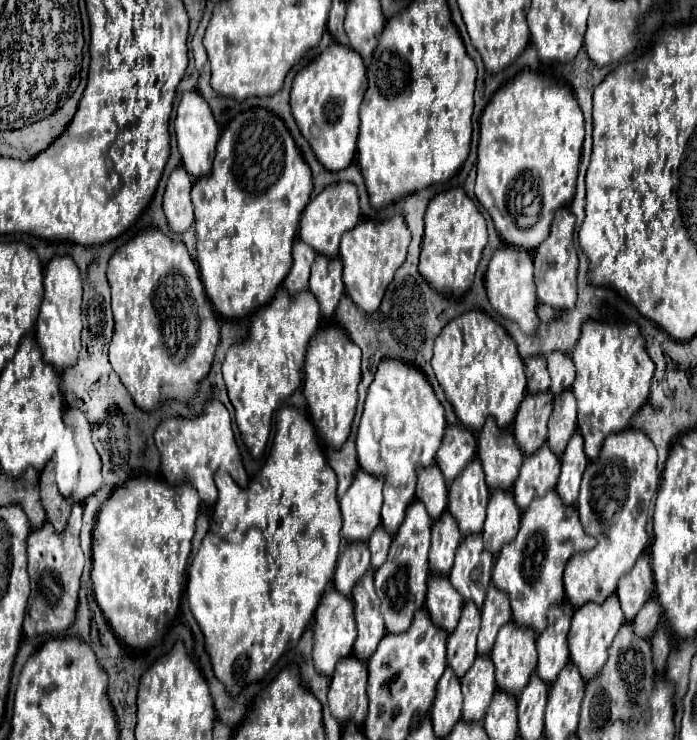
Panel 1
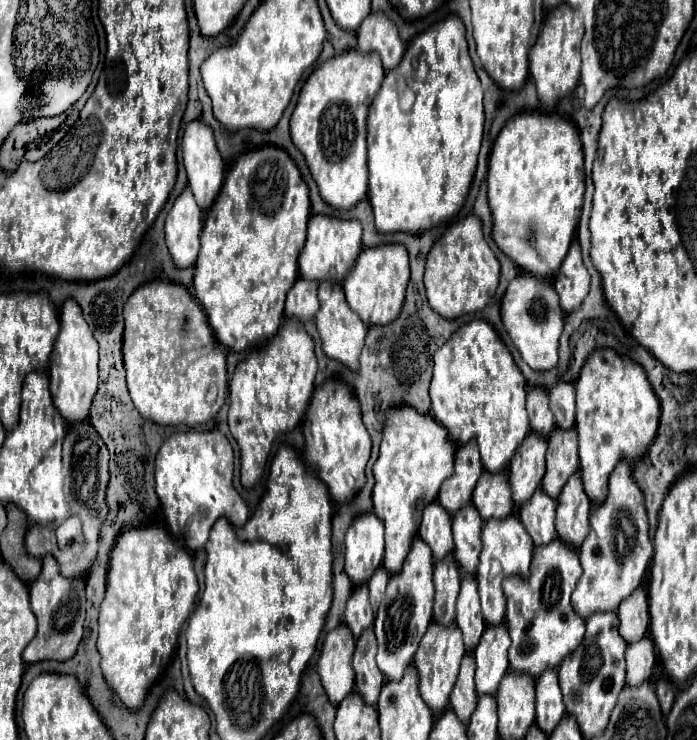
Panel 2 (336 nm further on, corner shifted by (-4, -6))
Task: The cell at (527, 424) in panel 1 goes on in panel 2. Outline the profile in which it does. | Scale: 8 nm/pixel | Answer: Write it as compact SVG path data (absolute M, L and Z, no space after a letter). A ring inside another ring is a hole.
M530 432L510 462L510 488L514 506L520 508L540 486L546 472L546 438Z

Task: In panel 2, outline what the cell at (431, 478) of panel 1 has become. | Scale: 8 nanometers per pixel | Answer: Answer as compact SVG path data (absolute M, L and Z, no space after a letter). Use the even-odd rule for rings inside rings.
M432 502L424 508L418 536L430 546L434 560L440 560L440 556L448 556L448 552L454 550L450 514L438 502Z

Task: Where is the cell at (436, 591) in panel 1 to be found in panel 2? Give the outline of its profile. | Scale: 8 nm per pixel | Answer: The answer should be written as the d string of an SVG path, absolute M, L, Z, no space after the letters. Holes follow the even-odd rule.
M432 622L428 626L428 632L424 634L424 640L420 642L420 648L416 650L412 664L414 664L416 674L418 674L420 696L430 706L434 716L440 716L440 712L444 712L444 708L448 708L448 696L454 688L458 668L460 668L464 654L466 654L464 642L462 642L462 636L460 636L460 630L456 628L456 624L450 624L450 628L442 628L440 624Z

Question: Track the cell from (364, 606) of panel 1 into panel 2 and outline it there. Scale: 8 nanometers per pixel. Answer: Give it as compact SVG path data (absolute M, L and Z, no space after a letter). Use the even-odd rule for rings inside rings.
M368 628L368 632L358 638L352 668L356 672L356 692L364 696L366 704L378 706L378 694L384 684L384 674L376 668L376 636L372 628Z

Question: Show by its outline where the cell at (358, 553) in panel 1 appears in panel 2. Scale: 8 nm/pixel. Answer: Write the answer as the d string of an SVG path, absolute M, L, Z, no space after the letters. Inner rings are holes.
M356 586L352 598L348 600L346 606L346 614L344 614L344 622L348 624L348 628L352 628L352 634L358 638L366 628L372 626L374 622L374 612L370 606L370 598L368 598L368 586Z

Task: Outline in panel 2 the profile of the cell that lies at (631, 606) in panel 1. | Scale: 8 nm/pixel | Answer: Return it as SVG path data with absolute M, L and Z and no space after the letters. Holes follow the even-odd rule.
M636 588L626 600L622 600L618 608L620 634L632 644L632 640L640 640L648 632L648 598L644 588Z

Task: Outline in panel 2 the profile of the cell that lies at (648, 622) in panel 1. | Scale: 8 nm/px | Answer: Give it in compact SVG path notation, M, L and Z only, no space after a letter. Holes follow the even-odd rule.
M642 638L630 644L626 650L626 684L632 686L644 684L644 680L652 676L654 662L656 662L656 654L650 638Z

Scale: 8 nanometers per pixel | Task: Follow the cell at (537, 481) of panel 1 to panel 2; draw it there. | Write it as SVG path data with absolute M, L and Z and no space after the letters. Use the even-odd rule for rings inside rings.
M538 488L534 496L518 510L518 516L526 532L532 536L534 546L550 544L556 538L556 530L554 530L556 500L544 494L542 488Z

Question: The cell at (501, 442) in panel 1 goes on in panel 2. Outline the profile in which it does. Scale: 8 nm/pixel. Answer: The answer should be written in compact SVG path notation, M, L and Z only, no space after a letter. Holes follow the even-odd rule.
M484 472L476 484L472 502L478 508L482 520L490 520L490 518L500 520L510 516L514 512L514 502L512 502L508 476L504 472L500 474Z

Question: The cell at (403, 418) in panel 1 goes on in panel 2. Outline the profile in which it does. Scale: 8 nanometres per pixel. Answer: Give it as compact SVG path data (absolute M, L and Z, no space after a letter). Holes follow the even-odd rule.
M392 408L386 414L386 428L382 434L382 444L380 444L380 456L374 464L374 514L384 522L386 528L386 552L384 552L384 568L388 572L396 574L400 572L408 548L412 540L416 538L418 526L420 526L420 512L424 510L426 504L434 502L438 496L438 490L442 482L452 476L454 472L454 452L456 446L448 440L448 434L442 424L438 424L432 416L428 414L418 414L414 408Z

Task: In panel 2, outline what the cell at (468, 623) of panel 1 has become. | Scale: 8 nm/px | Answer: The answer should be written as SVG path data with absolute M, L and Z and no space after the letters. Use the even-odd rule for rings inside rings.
M466 654L460 666L458 680L450 692L450 708L456 712L460 720L464 720L464 724L468 724L478 700L474 688L474 672L476 672L476 664L472 664L472 654Z

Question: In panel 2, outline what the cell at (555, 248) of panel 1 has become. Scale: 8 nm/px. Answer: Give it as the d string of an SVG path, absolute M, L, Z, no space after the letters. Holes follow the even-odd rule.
M574 240L556 278L554 278L554 288L560 298L560 308L568 314L580 308L584 298L588 296L590 290L590 274L582 262L580 254L580 244Z

